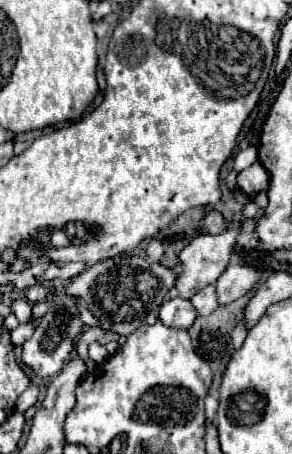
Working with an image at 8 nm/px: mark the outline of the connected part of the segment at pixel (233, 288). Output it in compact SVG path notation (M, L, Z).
M229 265L215 283L219 305L227 305L243 297L257 283L259 275L261 273L249 265Z

